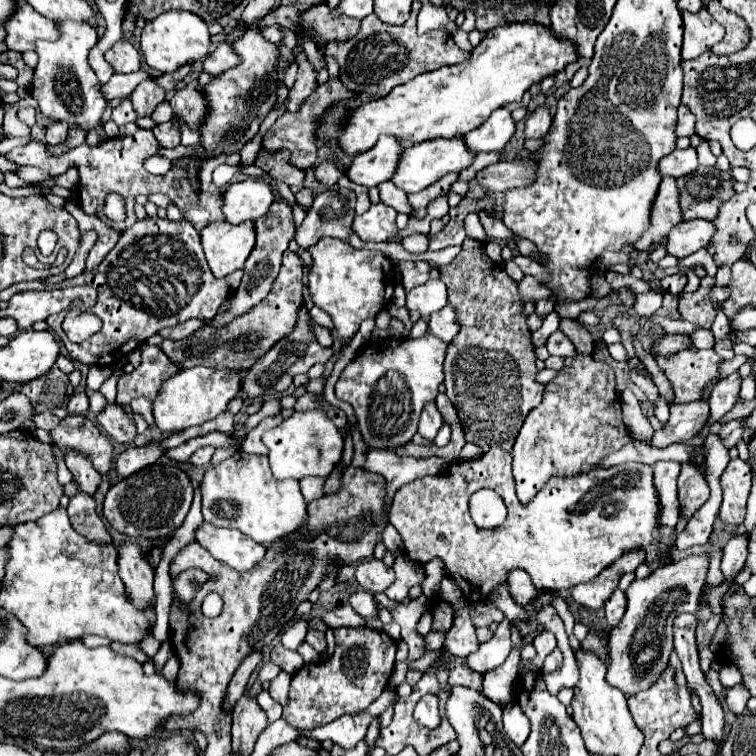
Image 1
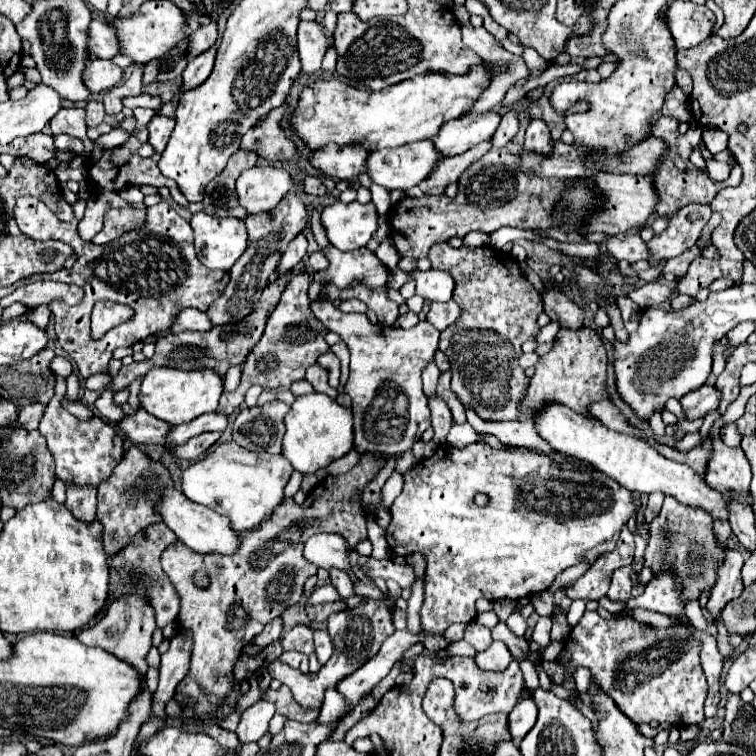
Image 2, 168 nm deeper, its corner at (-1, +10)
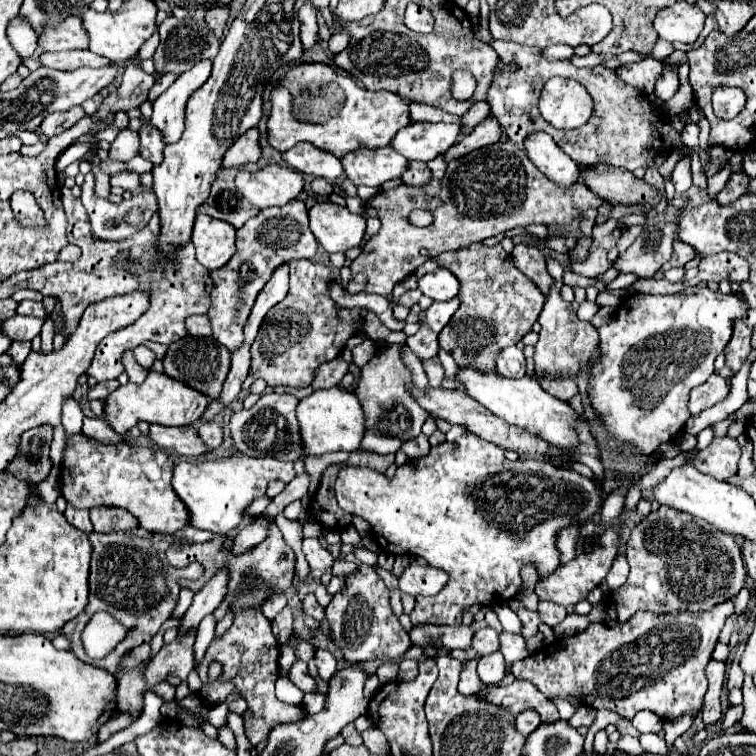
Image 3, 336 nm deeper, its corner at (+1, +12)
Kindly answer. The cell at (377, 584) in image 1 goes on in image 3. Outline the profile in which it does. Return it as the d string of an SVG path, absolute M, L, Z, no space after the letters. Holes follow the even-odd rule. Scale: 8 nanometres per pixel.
M410 562L402 576L398 578L400 584L400 592L404 594L424 594L424 596L432 596L436 592L440 592L440 588L446 584L448 576L432 566L420 566L416 562Z

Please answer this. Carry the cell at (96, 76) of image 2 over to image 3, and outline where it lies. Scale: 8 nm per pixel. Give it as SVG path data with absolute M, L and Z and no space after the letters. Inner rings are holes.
M68 50L68 52L44 52L40 56L42 64L48 68L56 68L56 70L66 70L72 72L76 68L82 66L90 66L90 68L102 68L112 64L110 60L104 60L104 56L96 56L94 52L88 50Z

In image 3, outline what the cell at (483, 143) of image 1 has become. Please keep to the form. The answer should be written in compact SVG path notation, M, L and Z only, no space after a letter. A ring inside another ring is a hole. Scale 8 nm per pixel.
M414 122L408 128L402 128L390 146L408 160L430 162L456 144L460 130L458 124Z

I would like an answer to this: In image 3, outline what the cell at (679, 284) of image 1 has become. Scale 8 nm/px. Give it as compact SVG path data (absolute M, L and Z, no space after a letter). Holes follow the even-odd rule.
M678 242L676 246L674 246L674 254L672 254L672 258L662 266L662 272L666 272L666 270L670 270L670 268L676 268L676 266L686 266L690 260L694 260L698 254L694 252L694 248L692 246L688 246L688 244L684 244L684 242Z

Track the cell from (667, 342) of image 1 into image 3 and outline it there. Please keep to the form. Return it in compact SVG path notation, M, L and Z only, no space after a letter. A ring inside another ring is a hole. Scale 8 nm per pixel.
M708 288L688 296L650 296L636 292L626 296L616 310L616 320L598 328L602 356L594 362L588 384L590 402L600 412L608 432L614 434L620 442L634 444L642 454L652 454L656 452L658 444L674 440L682 432L684 422L690 418L686 406L690 390L704 384L714 372L714 360L730 342L734 320L744 318L748 310L750 304L744 296L736 292L720 294Z

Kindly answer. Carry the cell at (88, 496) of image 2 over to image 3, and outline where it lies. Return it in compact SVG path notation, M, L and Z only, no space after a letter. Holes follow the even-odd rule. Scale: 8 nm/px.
M68 504L68 508L66 508L66 520L72 524L72 526L76 526L78 530L84 530L84 532L92 532L92 522L90 522L90 518L88 518L88 510L86 508L72 508L72 504Z

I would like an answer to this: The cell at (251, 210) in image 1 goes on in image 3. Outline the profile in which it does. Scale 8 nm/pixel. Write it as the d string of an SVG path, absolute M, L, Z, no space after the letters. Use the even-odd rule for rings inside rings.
M264 166L258 172L240 170L236 186L256 208L282 206L296 198L304 188L304 176L288 166Z

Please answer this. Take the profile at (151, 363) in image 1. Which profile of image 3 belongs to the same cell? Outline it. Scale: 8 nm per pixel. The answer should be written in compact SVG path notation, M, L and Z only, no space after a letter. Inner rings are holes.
M140 346L140 348L136 348L134 352L136 352L136 362L138 362L142 368L150 370L150 368L152 368L152 362L156 360L156 354L154 354L150 348L146 348L146 346Z

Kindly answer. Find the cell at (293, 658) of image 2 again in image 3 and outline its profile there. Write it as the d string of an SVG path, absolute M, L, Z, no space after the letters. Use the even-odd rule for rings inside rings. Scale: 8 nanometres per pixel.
M296 660L296 662L292 664L292 668L290 668L290 680L292 680L300 690L304 690L304 692L316 690L316 682L314 682L314 678L310 678L308 668L306 668L306 662L302 662L302 660Z

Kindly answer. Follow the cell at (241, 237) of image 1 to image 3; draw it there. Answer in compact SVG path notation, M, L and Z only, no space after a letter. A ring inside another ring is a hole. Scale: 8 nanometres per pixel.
M198 214L192 242L196 246L196 260L206 268L216 270L228 264L236 252L236 230L224 220Z

